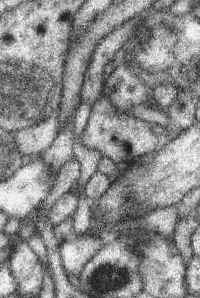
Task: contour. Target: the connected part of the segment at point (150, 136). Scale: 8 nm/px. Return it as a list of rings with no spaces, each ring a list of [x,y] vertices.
[[[103,91],[93,106],[92,116],[81,138],[80,147],[99,151],[105,157],[113,159],[117,164],[127,162],[129,165],[133,165],[145,155],[159,149],[161,143],[162,136],[155,133],[155,123],[133,115],[119,114]]]

